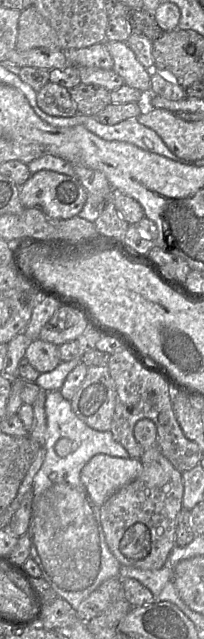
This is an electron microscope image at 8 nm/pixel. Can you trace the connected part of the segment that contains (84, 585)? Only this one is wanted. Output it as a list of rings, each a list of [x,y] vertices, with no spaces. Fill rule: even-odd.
[[[48,391],[45,401],[46,423],[45,432],[46,455],[44,462],[33,480],[32,510],[27,529],[31,540],[30,557],[37,563],[44,578],[58,597],[67,601],[76,611],[80,603],[104,581],[120,577],[121,564],[110,551],[100,522],[100,508],[94,505],[80,480],[80,472],[84,465],[95,454],[107,454],[114,457],[129,458],[127,450],[113,438],[111,431],[98,431],[89,427],[77,417],[60,391]],[[60,438],[69,438],[78,443],[78,449],[66,457],[59,457],[55,444]]]

